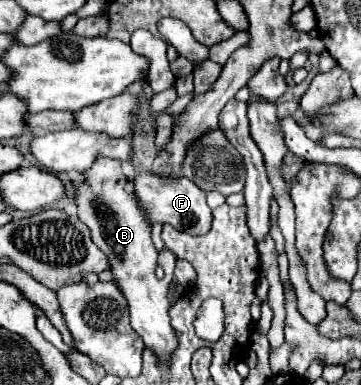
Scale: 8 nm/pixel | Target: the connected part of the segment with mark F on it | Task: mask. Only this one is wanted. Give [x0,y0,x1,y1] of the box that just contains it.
[133,167,213,235]

